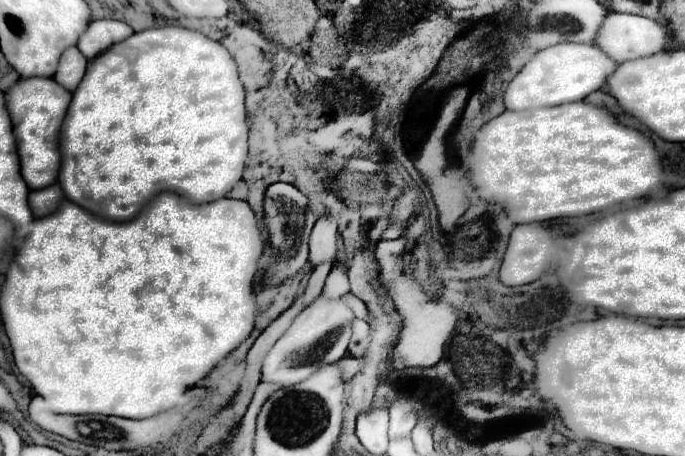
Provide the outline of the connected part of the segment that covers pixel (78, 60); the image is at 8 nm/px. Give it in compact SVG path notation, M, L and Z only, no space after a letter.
M69 47L59 59L59 67L53 79L65 85L67 91L73 91L85 75L85 67L87 67L87 59L81 55L81 51L77 47Z

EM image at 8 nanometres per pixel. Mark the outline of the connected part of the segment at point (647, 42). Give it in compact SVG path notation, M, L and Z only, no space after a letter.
M609 11L605 21L601 23L601 31L597 31L597 39L593 39L593 45L601 47L601 51L605 51L615 63L623 63L633 57L639 59L639 57L647 57L647 55L663 51L667 45L667 39L669 37L665 27L653 19Z

